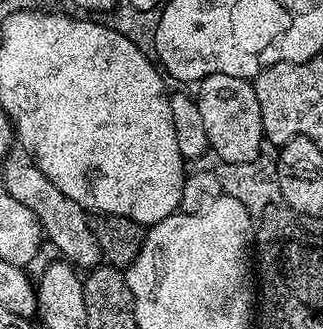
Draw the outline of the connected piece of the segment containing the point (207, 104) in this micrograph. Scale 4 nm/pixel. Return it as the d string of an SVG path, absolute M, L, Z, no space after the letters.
M205 74L198 83L195 103L201 108L205 132L209 135L209 150L221 161L229 164L245 164L258 159L264 153L265 139L261 124L261 104L257 104L257 92L246 77L238 74Z

